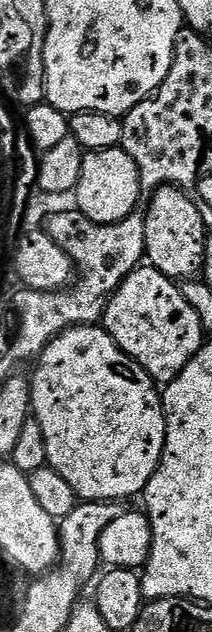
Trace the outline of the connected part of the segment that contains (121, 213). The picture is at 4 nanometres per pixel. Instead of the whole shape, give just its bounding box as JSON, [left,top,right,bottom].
[76,147,144,225]

